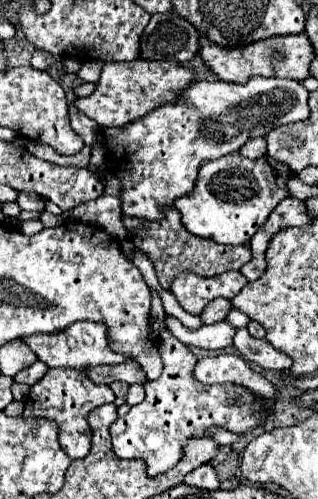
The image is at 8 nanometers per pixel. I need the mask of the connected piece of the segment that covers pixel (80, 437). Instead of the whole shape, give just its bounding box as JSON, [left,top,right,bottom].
[22,368,114,460]

